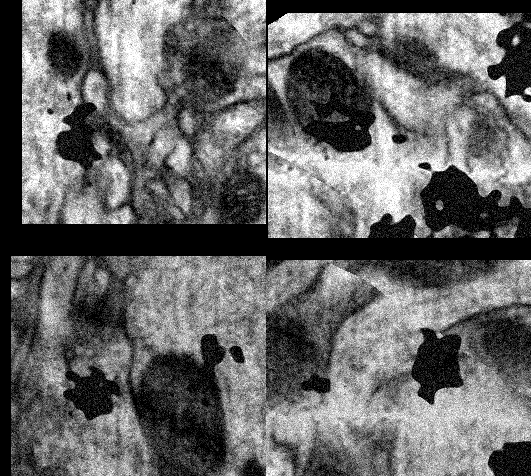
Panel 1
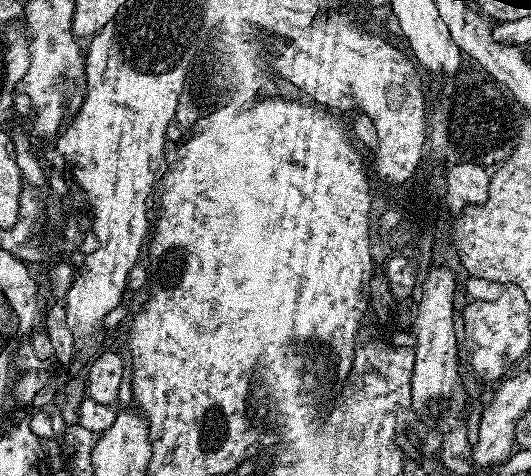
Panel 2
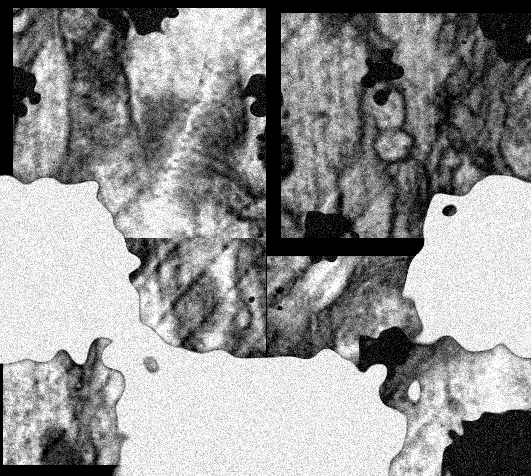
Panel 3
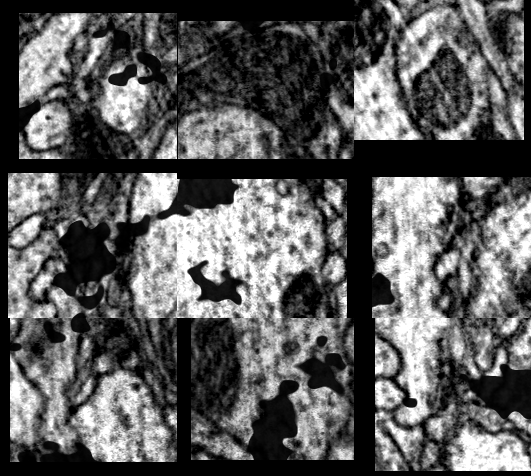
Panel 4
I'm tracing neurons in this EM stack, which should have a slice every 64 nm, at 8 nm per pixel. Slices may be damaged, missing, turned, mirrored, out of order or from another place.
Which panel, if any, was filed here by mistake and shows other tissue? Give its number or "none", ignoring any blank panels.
none

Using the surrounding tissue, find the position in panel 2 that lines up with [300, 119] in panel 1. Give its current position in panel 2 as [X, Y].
[184, 46]

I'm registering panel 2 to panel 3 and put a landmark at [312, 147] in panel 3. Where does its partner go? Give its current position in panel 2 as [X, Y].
[179, 423]

